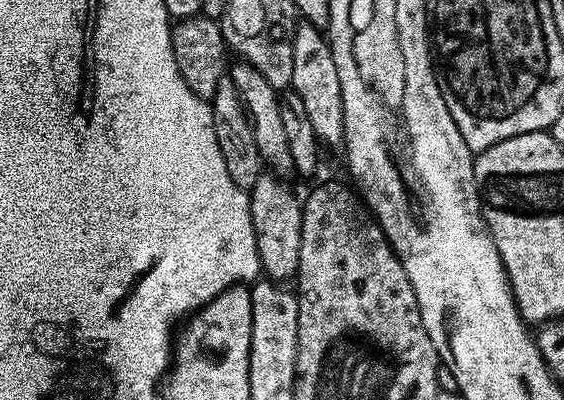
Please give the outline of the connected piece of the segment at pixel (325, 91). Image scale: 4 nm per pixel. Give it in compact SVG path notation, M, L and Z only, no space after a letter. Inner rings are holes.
M304 20L298 21L295 44L291 48L291 86L303 100L311 128L322 143L340 147L345 140L345 121L343 120L343 88L339 88L339 72L335 68L335 56L329 47L329 39L318 27Z

